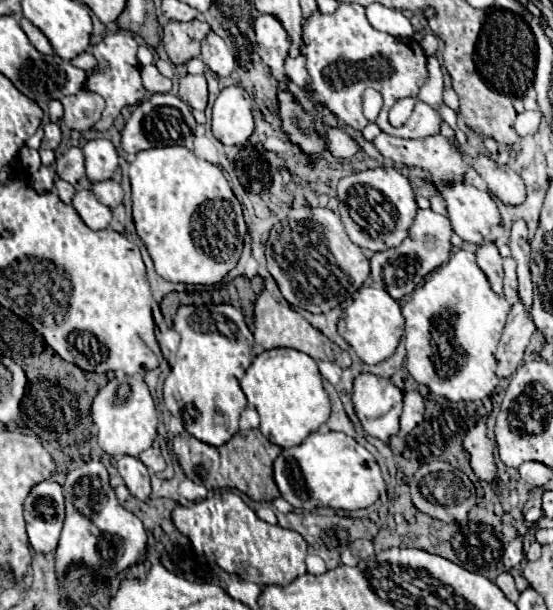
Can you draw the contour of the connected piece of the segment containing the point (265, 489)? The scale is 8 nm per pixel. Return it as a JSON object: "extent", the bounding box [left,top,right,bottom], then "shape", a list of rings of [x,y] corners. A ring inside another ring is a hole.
{"extent":[173,430,281,502],"shape":[[[259,430],[237,432],[237,436],[219,447],[205,444],[190,434],[179,434],[173,438],[173,452],[179,458],[185,476],[197,484],[204,484],[208,490],[237,489],[247,494],[251,500],[267,502],[279,496],[279,490],[273,482],[273,460],[281,452],[281,448],[271,444]]]}

